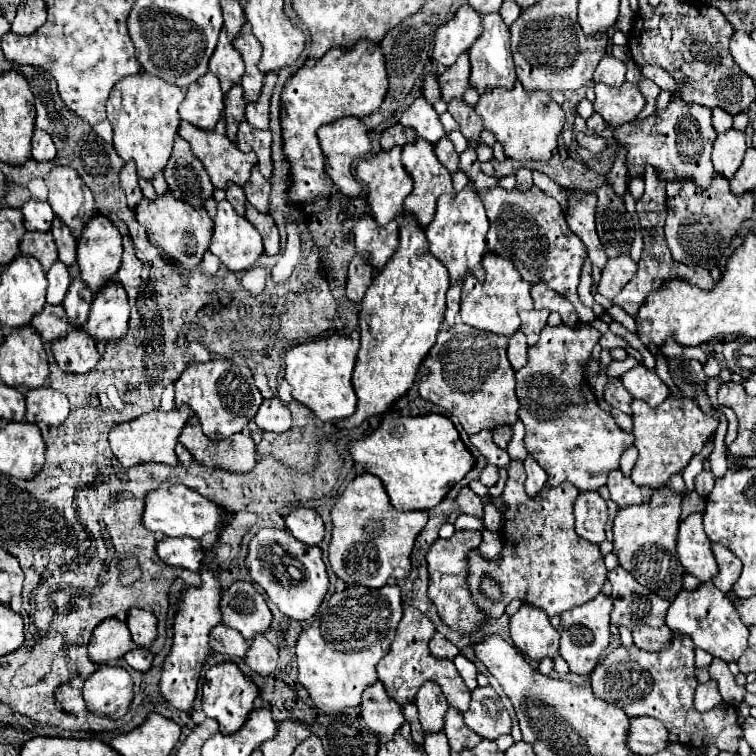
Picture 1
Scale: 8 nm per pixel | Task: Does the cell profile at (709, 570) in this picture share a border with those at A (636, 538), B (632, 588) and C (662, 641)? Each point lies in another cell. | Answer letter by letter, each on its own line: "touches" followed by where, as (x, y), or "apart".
A: touches (676, 549)
B: apart
C: apart

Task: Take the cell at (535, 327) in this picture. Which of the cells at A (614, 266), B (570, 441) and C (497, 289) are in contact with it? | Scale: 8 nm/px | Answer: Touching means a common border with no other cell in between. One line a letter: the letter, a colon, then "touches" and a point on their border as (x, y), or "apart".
A: apart
B: touches (539, 336)
C: touches (519, 316)

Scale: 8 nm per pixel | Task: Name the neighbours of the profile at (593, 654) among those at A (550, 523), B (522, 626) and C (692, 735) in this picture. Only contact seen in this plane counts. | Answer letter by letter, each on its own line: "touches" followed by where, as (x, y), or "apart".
A: touches (582, 603)
B: touches (559, 640)
C: touches (599, 661)

